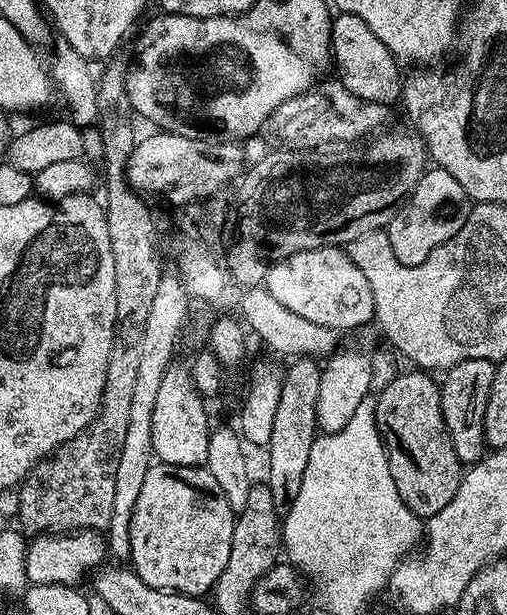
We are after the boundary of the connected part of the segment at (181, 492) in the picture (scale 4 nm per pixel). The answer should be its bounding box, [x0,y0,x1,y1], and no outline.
[130,463,236,598]

